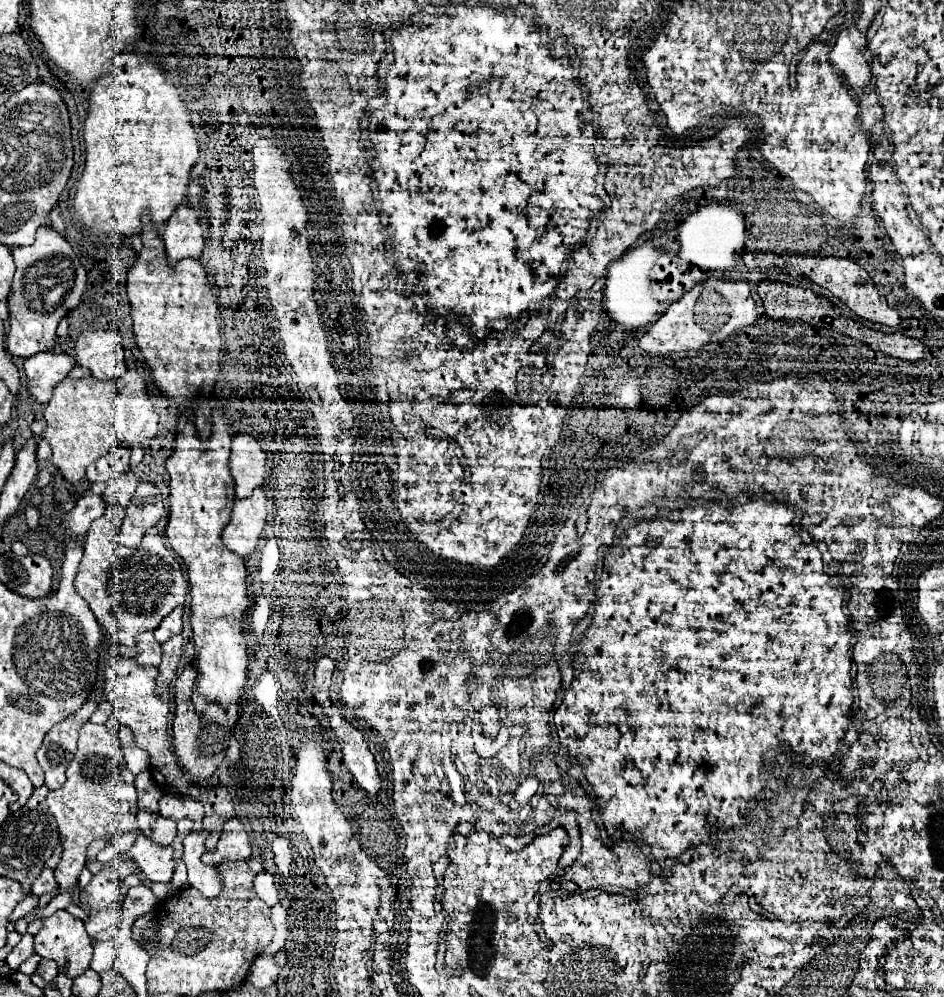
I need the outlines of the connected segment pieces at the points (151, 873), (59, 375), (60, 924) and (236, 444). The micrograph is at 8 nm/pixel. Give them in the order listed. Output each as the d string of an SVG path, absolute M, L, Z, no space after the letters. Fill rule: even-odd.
M141 836L129 850L129 856L139 864L141 874L149 882L171 882L175 872L175 850L171 846L155 848L147 836Z
M41 352L25 360L23 368L27 374L27 386L31 396L47 404L51 400L51 394L55 386L63 381L75 366L75 358L68 354L53 354L53 352Z
M57 910L53 916L45 918L33 940L39 956L55 960L59 970L67 964L69 978L75 978L89 968L93 946L85 932L85 924L65 910Z
M233 436L231 474L237 496L247 496L251 488L263 484L267 460L279 450L277 440L255 440L255 436Z

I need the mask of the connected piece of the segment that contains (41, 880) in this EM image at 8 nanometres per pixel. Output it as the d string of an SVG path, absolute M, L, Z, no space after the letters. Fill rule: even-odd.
M43 868L43 870L41 870L41 874L39 874L39 878L33 882L31 892L33 892L33 894L37 894L37 896L41 896L41 894L51 892L51 890L55 890L55 888L57 888L57 882L55 882L53 870L51 870L51 868Z

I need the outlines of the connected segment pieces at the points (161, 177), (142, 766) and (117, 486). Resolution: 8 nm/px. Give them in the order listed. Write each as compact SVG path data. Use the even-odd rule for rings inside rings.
M123 50L113 58L113 65L117 68L103 74L89 96L89 114L83 124L86 147L84 170L73 206L79 222L93 234L107 236L111 232L121 232L129 236L141 230L141 216L145 212L151 214L153 226L161 228L173 208L185 200L191 170L197 162L195 118L189 118L193 110L187 110L179 90L167 80L159 64L145 60L145 56L137 56L135 50Z
M127 746L127 748L123 748L123 754L125 754L127 766L133 774L149 770L149 756L139 746Z
M129 468L127 472L123 472L121 476L113 478L105 490L105 498L107 498L107 506L111 504L119 504L119 506L127 506L135 488L139 486L139 478L135 476L133 468Z

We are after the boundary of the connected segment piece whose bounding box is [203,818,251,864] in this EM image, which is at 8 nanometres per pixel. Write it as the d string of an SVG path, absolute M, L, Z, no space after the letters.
M233 818L223 826L221 838L215 850L203 854L205 864L221 864L229 860L247 860L251 856L251 842L245 832L245 826Z

